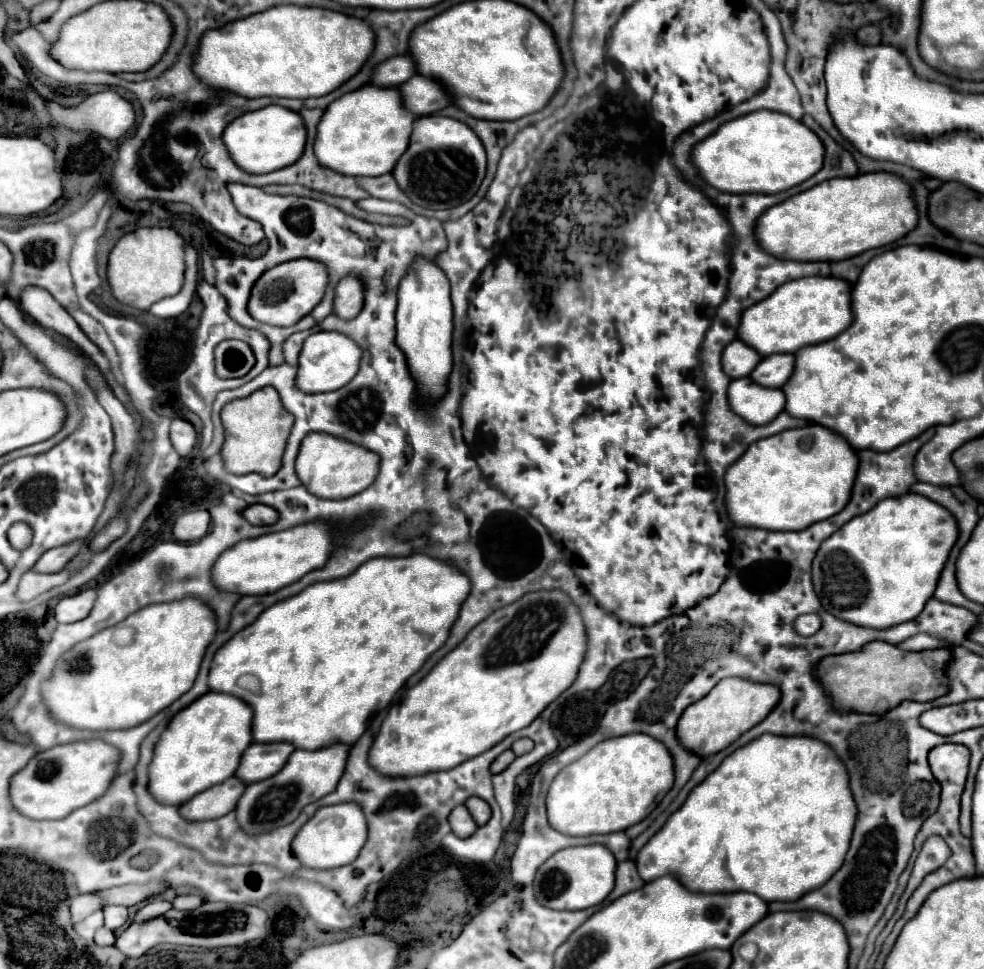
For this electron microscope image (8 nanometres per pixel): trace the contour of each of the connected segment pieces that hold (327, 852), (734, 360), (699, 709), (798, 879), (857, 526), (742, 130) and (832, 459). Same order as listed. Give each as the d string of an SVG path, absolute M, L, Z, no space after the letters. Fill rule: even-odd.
M336 804L320 808L294 836L292 852L306 868L314 870L328 870L346 866L356 860L360 848L366 842L366 820L358 804Z
M740 340L730 342L722 350L722 370L732 380L740 376L748 376L758 362L760 362L760 356L756 356L756 352L752 352L752 348L748 348L746 344L740 344Z
M724 678L720 680L708 696L690 704L678 720L678 740L686 750L698 754L700 758L712 756L724 750L728 744L738 740L744 732L760 724L768 712L778 704L780 690L768 684L752 684L742 678Z
M762 734L726 756L724 762L688 794L682 808L644 844L636 858L640 878L650 882L672 874L690 892L752 892L768 904L798 900L824 886L848 852L856 820L856 802L844 770L834 750L816 738Z
M912 492L900 498L886 498L866 514L854 516L828 540L824 540L812 562L814 592L824 602L830 602L828 610L830 614L834 614L840 620L848 620L850 624L856 626L884 630L902 622L910 622L922 612L926 600L932 598L938 576L944 568L944 562L948 560L950 548L954 546L956 538L958 538L956 520L940 504ZM828 578L830 578L830 598L826 596Z
M758 110L724 122L692 148L692 164L698 176L720 192L774 194L788 190L822 168L824 146L800 120L772 110Z
M818 424L786 430L776 436L758 440L756 444L750 444L744 456L740 456L736 464L728 466L728 472L724 474L726 510L730 520L742 528L762 528L774 532L804 530L816 522L822 522L838 514L846 506L856 470L858 470L856 450L848 448L848 442L836 436L834 432L828 432Z

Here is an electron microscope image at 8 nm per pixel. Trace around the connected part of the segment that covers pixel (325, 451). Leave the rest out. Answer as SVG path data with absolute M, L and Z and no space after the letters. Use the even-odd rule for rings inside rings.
M308 434L302 440L300 452L296 456L296 474L302 486L308 488L314 496L340 500L362 492L374 482L378 460L380 458L374 452L356 444L348 444L348 440L340 440L330 434Z

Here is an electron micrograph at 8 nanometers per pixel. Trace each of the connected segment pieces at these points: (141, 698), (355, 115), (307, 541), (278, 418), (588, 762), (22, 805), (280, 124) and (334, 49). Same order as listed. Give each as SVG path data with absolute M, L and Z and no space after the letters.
M184 598L168 604L146 606L134 612L128 618L128 624L136 628L136 636L130 646L116 646L112 642L112 628L106 628L96 632L96 636L74 644L74 648L60 656L56 668L40 688L44 706L52 720L78 730L126 730L150 720L192 688L204 650L216 634L212 610L196 598Z
M362 86L336 98L318 122L314 138L314 156L320 166L344 176L382 176L388 174L400 154L408 148L412 122L418 116L400 108L396 88Z
M302 524L290 530L264 534L258 538L248 538L236 542L236 546L224 550L216 564L212 566L212 584L218 590L234 592L240 596L262 596L268 592L276 592L296 580L300 580L306 572L322 568L330 556L332 540L330 540L328 524Z
M272 386L260 388L246 398L228 402L220 412L224 424L224 444L220 450L224 470L232 474L262 474L272 476L280 468L280 458L286 446L286 438L294 424L294 416L282 408L278 392Z
M646 734L604 740L552 780L546 796L548 822L568 836L612 834L644 820L674 784L672 758L664 744Z
M102 740L74 742L38 752L10 780L12 808L30 820L62 820L108 790L116 776L116 762L118 750Z
M266 106L232 120L232 124L224 128L222 138L238 168L244 168L244 172L252 174L268 174L294 164L300 158L306 142L306 128L298 112L286 110L282 106Z
M276 6L268 12L258 12L256 16L224 24L224 28L216 28L216 32L204 32L204 40L200 40L196 56L192 56L192 70L200 76L200 80L204 80L204 84L208 84L208 88L228 88L228 92L236 92L236 96L312 98L336 90L342 82L354 76L372 50L374 34L362 20L322 8Z

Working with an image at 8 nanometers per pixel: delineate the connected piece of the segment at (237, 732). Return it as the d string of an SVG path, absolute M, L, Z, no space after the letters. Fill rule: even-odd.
M208 692L180 710L154 746L152 762L148 766L148 790L152 796L156 796L160 804L182 806L206 788L228 780L234 774L242 752L252 742L250 724L250 706L236 696L218 692Z

